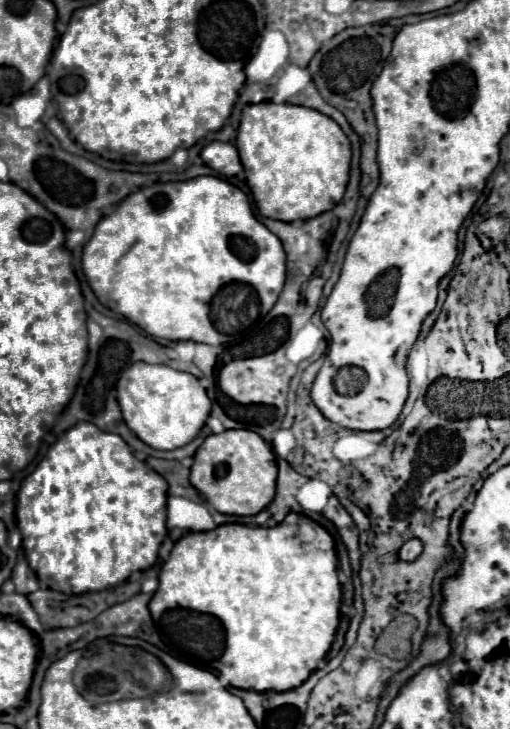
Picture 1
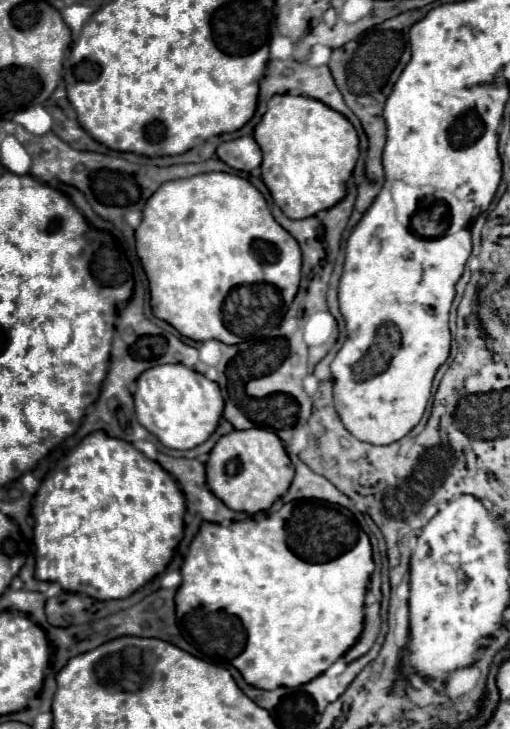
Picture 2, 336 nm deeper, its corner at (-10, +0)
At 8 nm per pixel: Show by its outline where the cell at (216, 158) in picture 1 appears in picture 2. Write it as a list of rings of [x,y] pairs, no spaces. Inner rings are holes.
[[[250,135],[232,139],[232,141],[224,141],[216,153],[226,165],[230,165],[232,169],[238,169],[238,171],[250,173],[252,169],[260,167],[260,163],[262,163],[260,147],[256,145],[254,137],[250,137]]]

